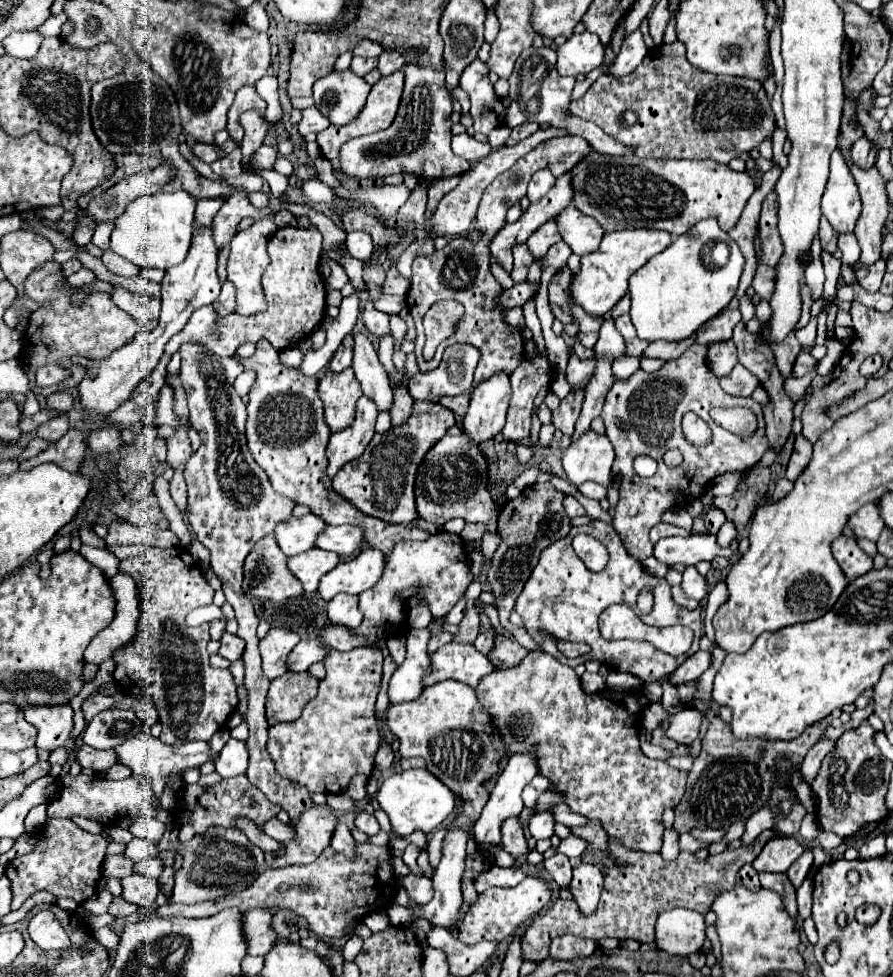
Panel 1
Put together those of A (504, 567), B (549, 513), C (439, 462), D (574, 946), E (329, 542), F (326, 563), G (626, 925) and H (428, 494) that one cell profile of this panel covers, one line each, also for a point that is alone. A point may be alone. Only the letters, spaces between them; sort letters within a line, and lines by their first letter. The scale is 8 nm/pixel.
A B
C H
D
E
F
G

